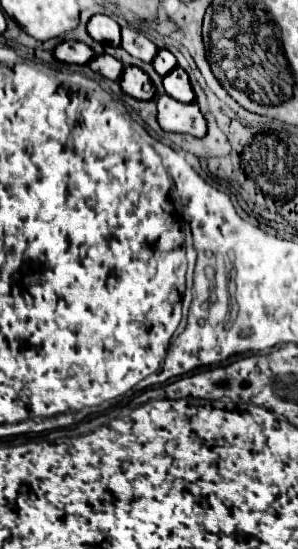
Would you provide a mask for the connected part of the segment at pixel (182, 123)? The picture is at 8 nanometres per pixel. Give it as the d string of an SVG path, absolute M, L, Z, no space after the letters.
M167 94L157 100L157 122L165 132L181 132L197 138L205 136L207 132L205 118L195 102L183 104Z

